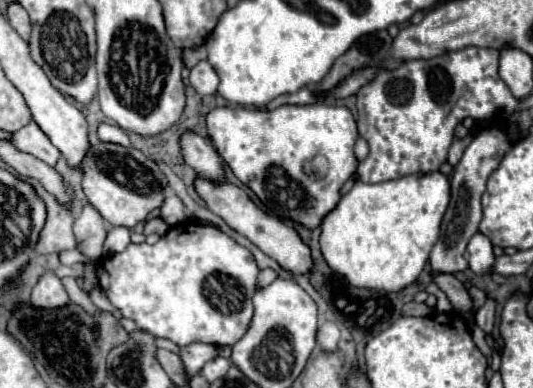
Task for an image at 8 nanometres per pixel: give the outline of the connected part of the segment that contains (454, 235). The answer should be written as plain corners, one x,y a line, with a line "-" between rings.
487,128
487,130
479,132
473,138
473,142
465,148
463,158
459,160
459,164
453,170
451,202
449,202
449,208
447,208
443,224
441,224
439,240
435,242
431,256
429,256
429,264
433,266
433,270
455,274
455,272
467,268
467,260
463,258
463,252
481,222
481,196
485,192
485,182
487,182
489,174
499,166
507,148
509,148
509,140
507,140
507,134
503,128

